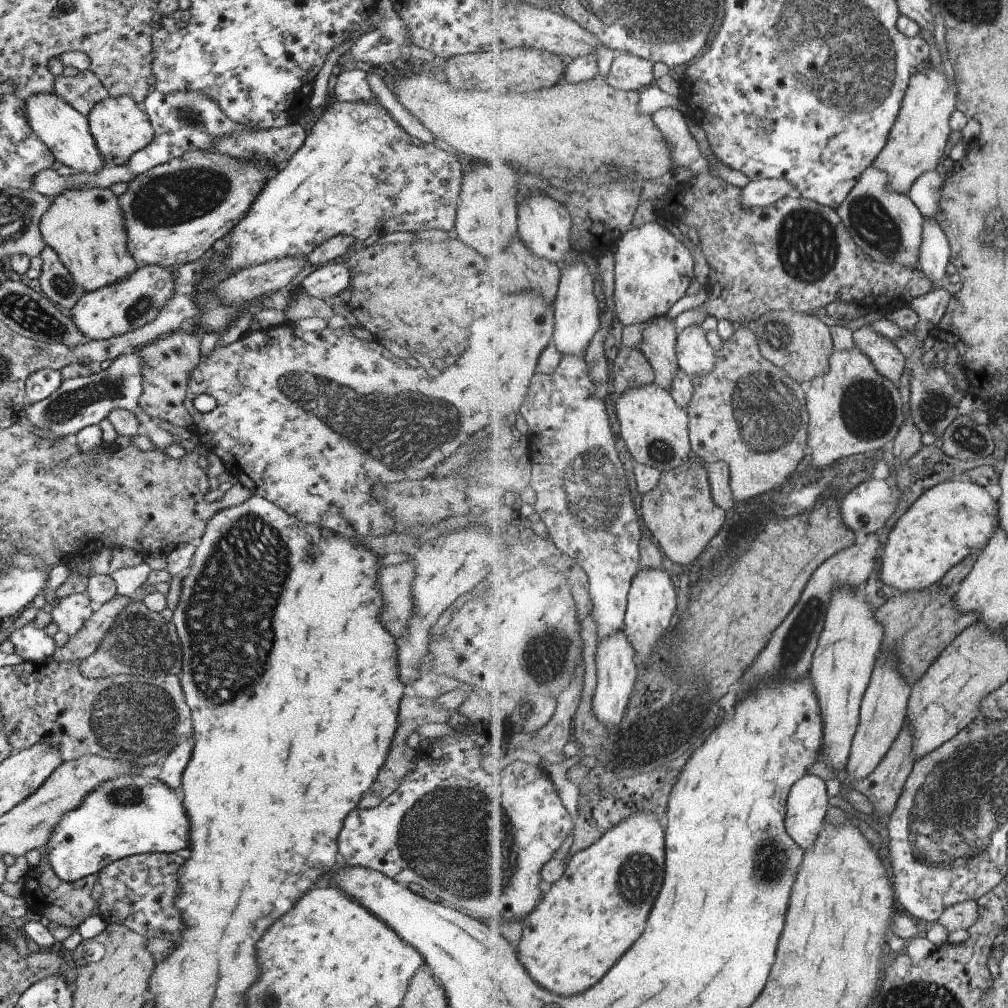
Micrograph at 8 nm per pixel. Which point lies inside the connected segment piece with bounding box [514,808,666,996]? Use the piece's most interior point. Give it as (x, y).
(598, 909)

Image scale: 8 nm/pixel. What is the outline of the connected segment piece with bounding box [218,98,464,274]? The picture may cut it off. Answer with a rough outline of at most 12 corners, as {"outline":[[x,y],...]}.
{"outline":[[335,101],[221,240],[228,274],[335,234],[454,228],[464,159]]}

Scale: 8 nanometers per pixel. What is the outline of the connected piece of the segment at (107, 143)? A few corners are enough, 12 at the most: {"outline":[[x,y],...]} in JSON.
{"outline":[[131,97],[99,101],[86,114],[105,164],[125,165],[151,142]]}

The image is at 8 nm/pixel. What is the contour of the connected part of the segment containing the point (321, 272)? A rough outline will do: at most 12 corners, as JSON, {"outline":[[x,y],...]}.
{"outline":[[343,264],[319,265],[300,286],[311,297],[333,298],[348,288]]}

